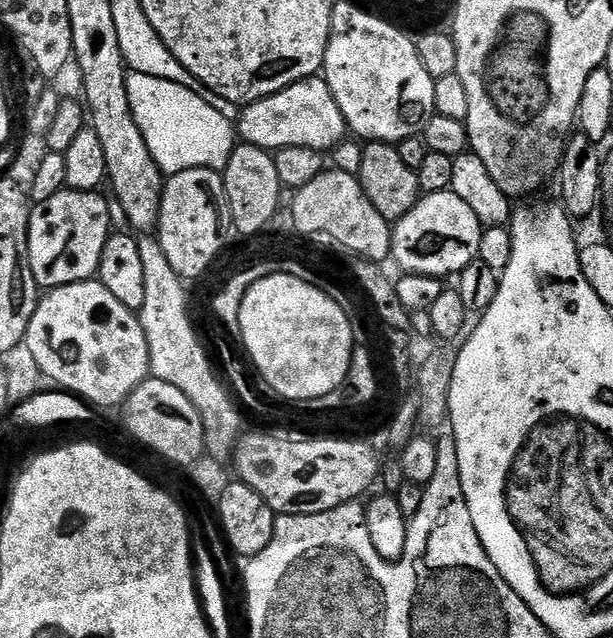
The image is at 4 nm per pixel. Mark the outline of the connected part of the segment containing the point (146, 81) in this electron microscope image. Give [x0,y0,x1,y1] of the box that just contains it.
[126,73,238,174]

